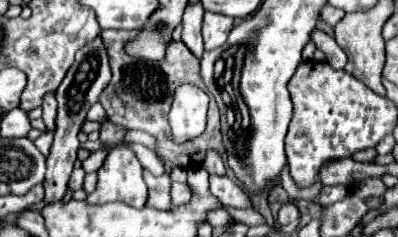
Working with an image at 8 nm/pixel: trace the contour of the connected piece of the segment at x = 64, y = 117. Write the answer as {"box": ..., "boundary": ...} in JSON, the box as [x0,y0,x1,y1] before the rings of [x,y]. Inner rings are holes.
{"box":[44,37,110,205],"boundary":[[[96,37],[90,45],[82,47],[76,53],[76,61],[74,65],[68,69],[62,85],[56,89],[56,101],[58,101],[58,117],[56,117],[56,133],[54,133],[54,143],[50,149],[50,155],[46,159],[48,171],[46,171],[46,179],[44,179],[44,203],[50,205],[54,201],[60,201],[66,195],[68,189],[68,179],[76,161],[76,151],[80,147],[78,143],[78,131],[82,127],[82,123],[86,121],[86,113],[88,109],[98,101],[100,93],[106,89],[106,85],[110,83],[110,75],[108,75],[108,55],[106,55],[106,47],[100,41],[100,37]]]}

